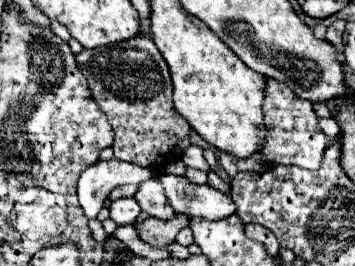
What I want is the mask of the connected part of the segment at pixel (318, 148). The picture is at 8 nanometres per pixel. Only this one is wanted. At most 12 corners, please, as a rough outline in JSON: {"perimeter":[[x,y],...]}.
{"perimeter":[[268,80],[272,164],[320,168],[328,138],[312,102]]}

